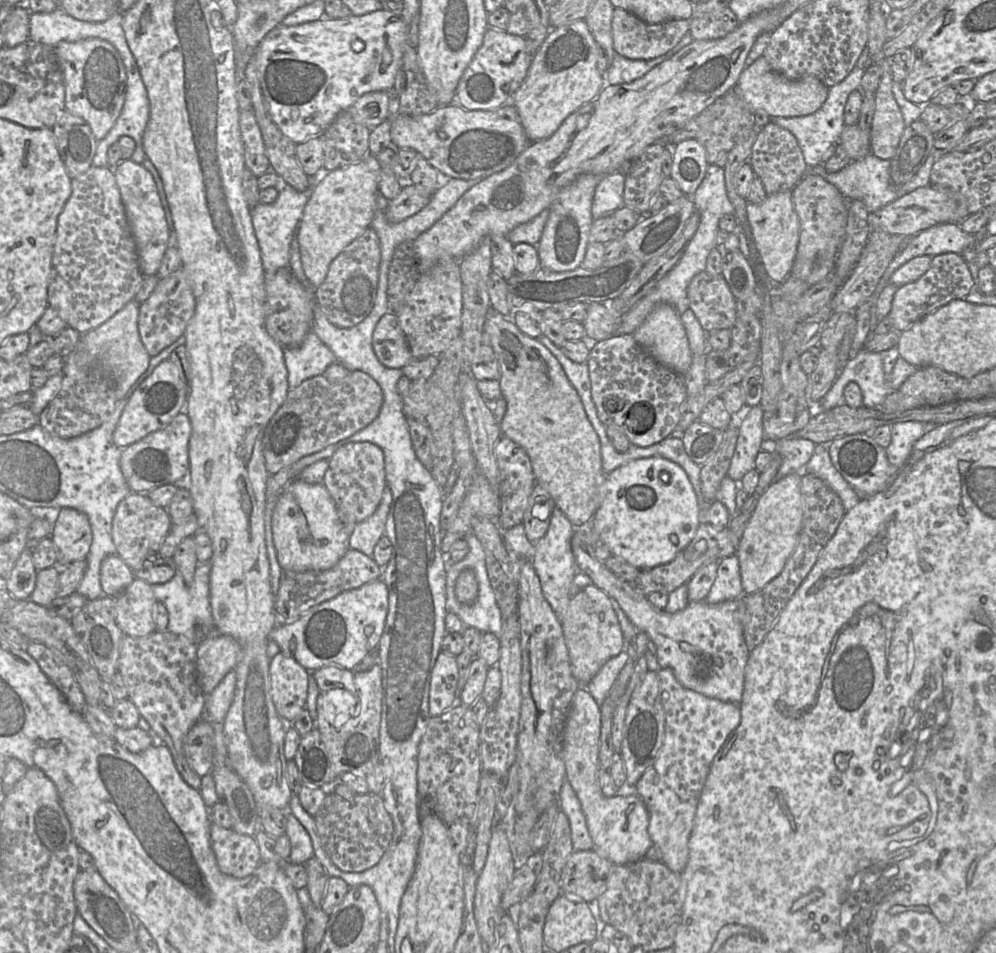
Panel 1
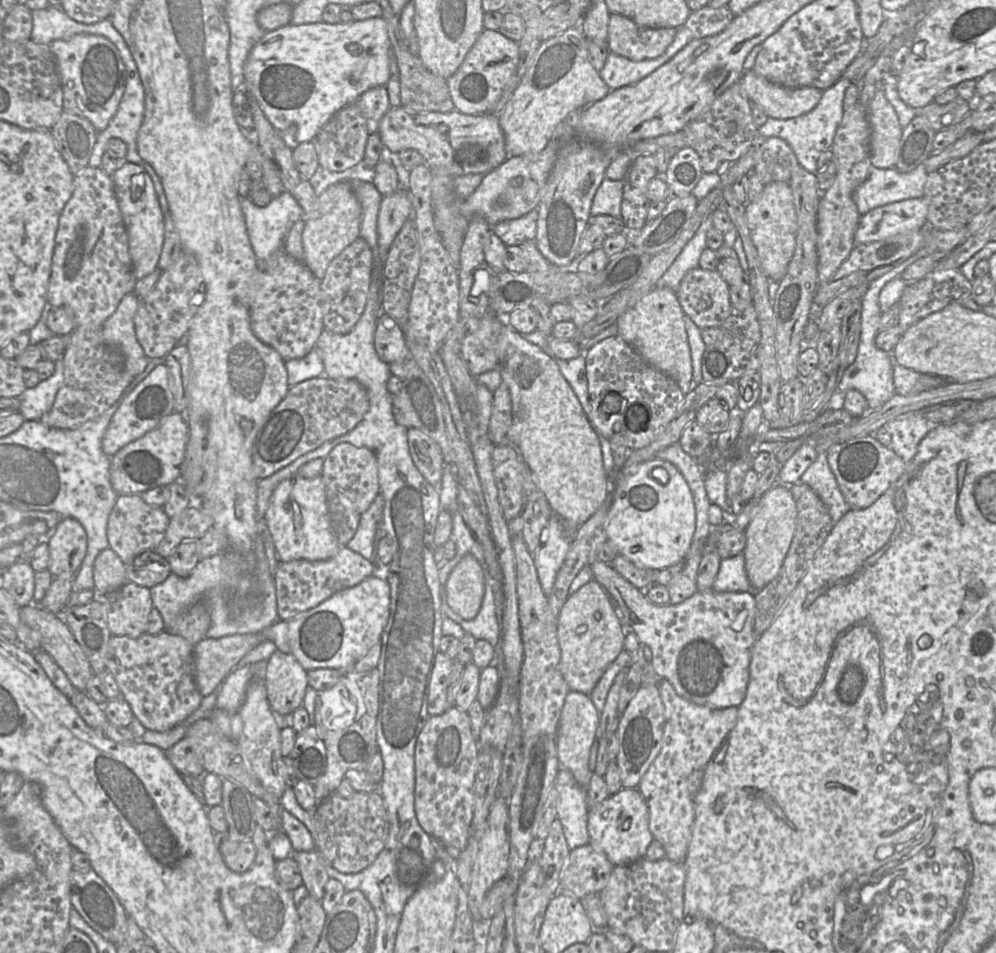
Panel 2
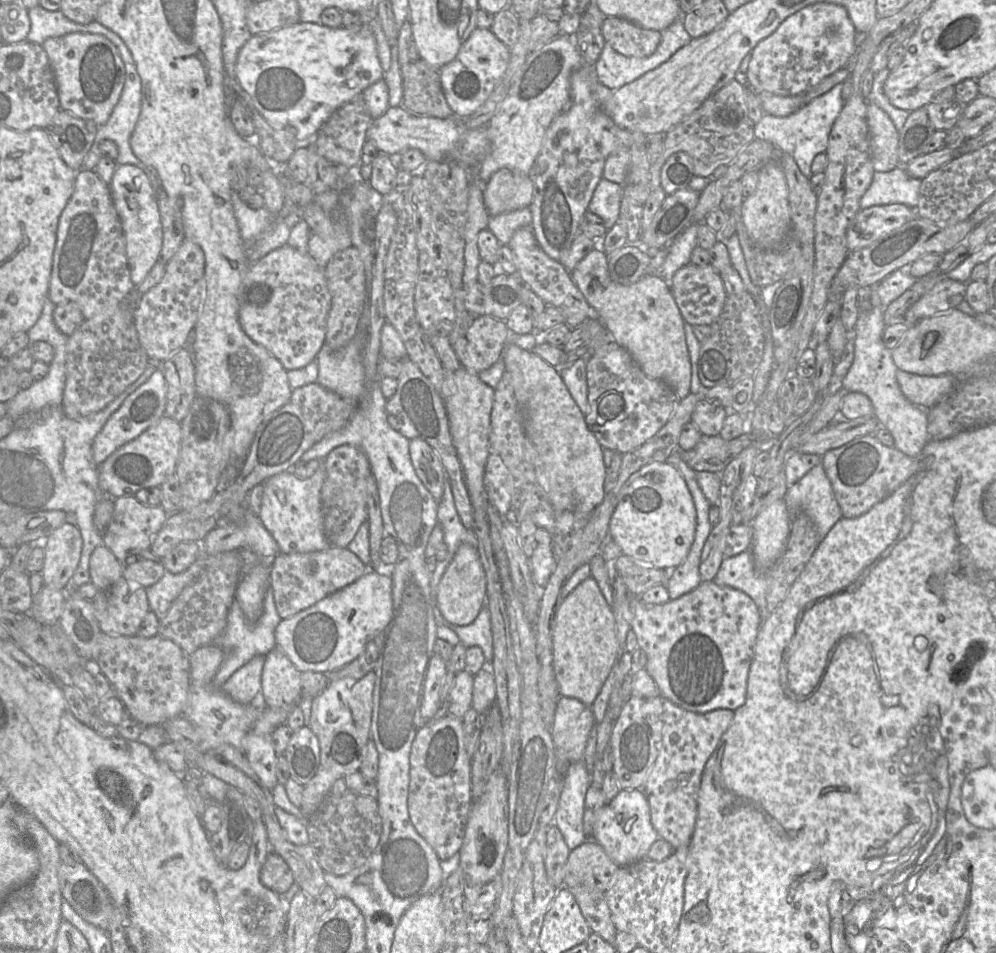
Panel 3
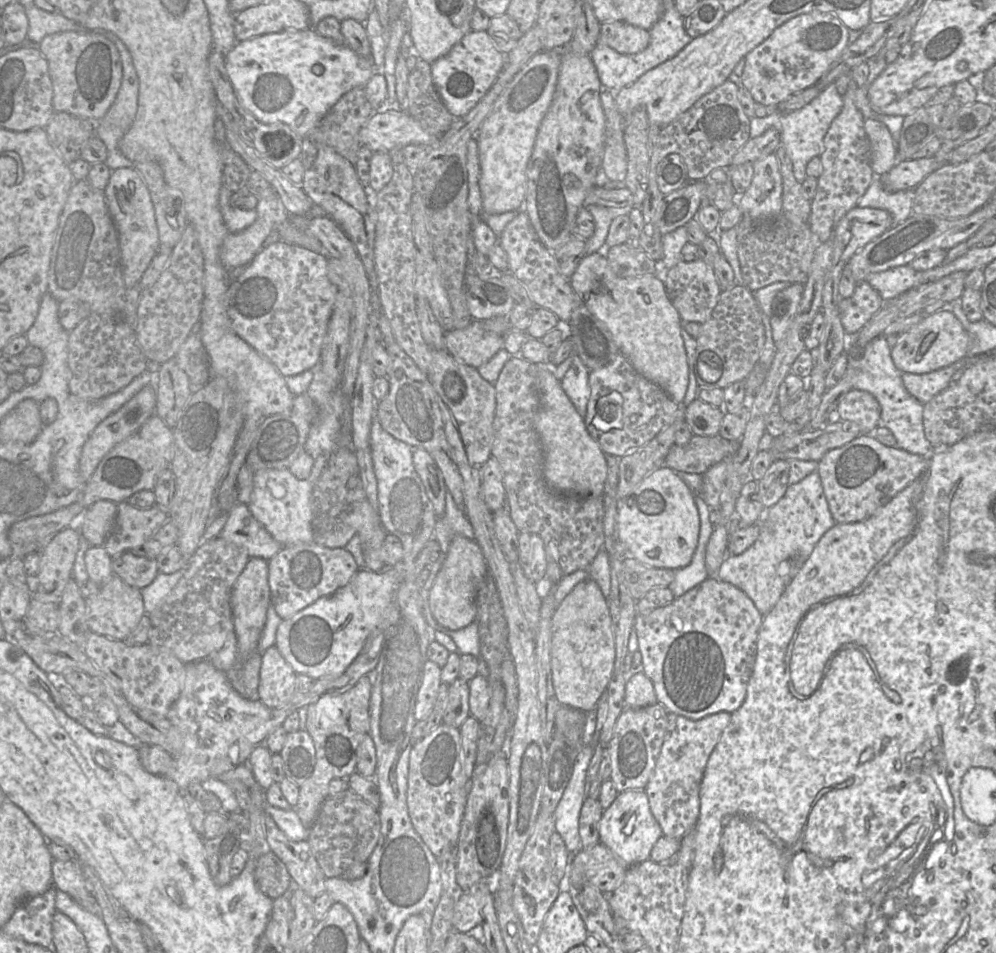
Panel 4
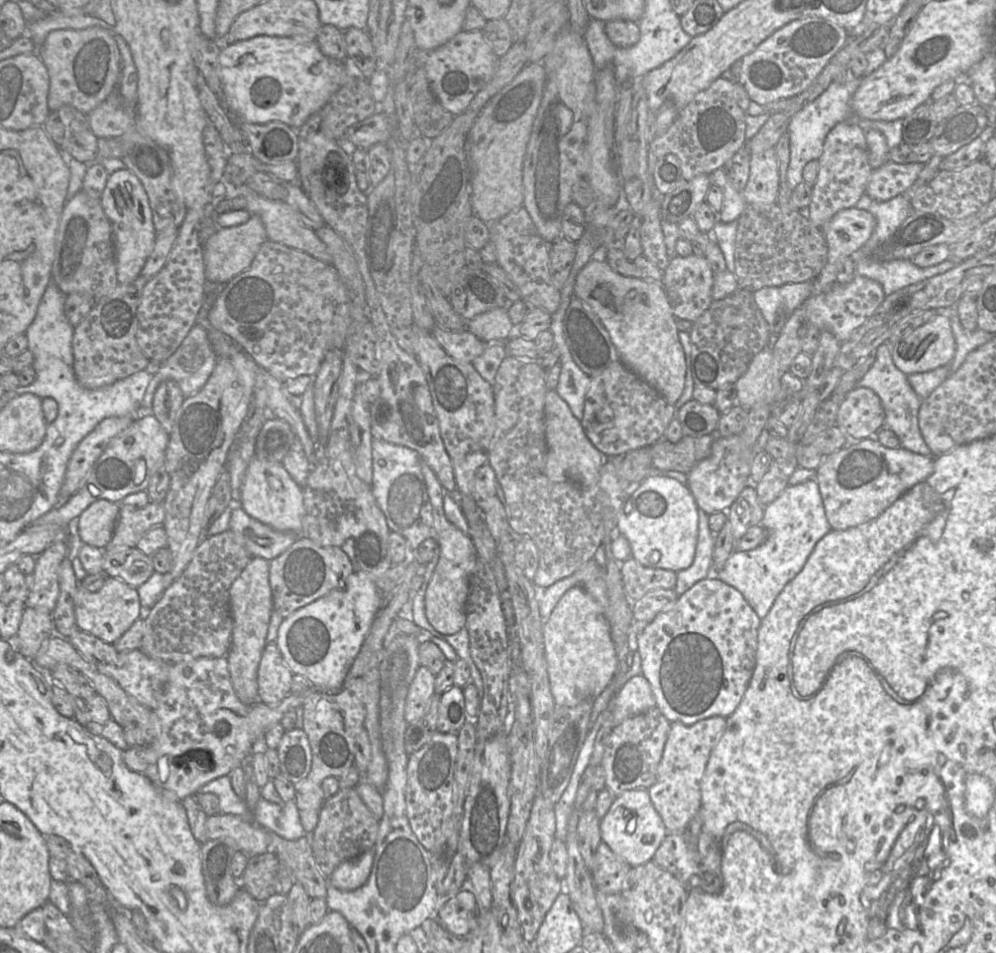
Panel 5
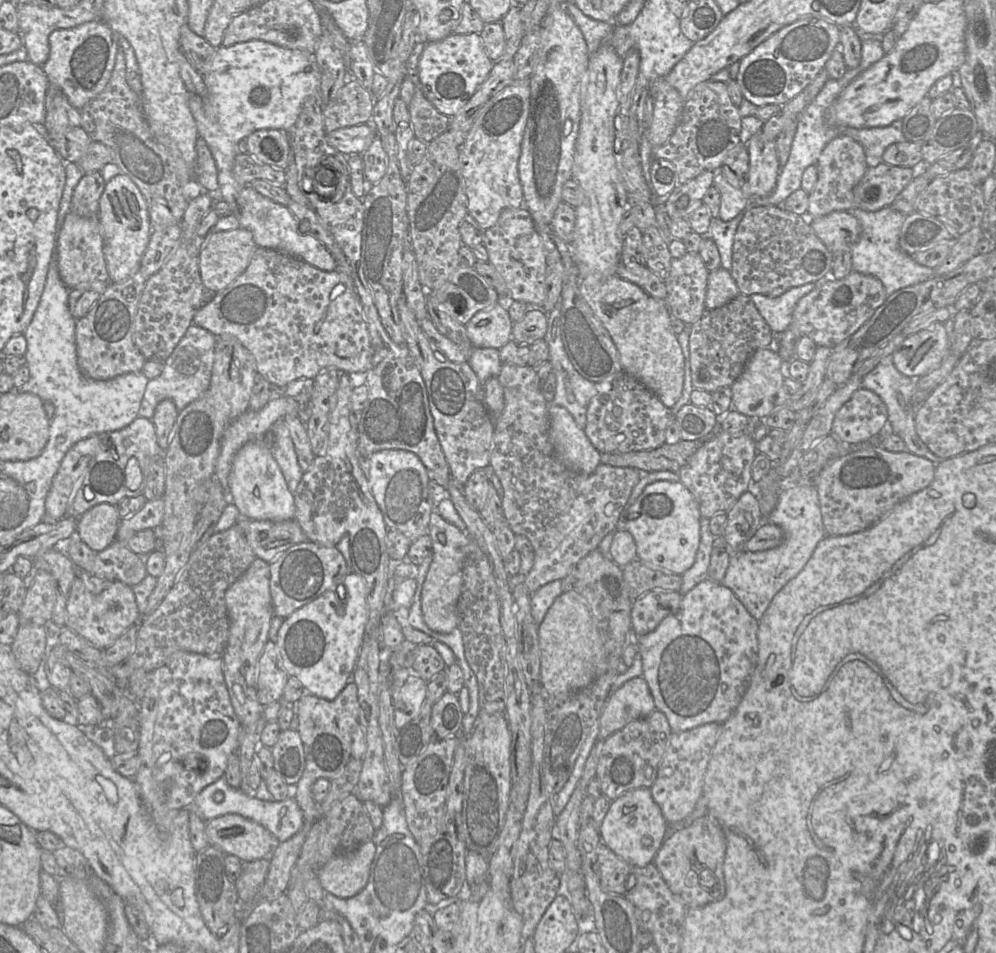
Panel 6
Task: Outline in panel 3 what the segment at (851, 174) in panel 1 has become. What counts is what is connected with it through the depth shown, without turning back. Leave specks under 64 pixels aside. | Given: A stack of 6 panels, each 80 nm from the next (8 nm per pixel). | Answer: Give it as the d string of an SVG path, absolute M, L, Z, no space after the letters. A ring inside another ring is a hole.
M901 165L889 172L875 171L869 188L860 200L860 209L888 204L904 204L916 209L919 201L921 183L921 179L911 177L907 173L906 168Z

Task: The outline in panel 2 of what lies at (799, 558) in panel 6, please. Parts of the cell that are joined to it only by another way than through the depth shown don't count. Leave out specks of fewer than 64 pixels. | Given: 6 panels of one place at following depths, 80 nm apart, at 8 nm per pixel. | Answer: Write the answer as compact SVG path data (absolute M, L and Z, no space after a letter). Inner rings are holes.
M827 452L818 454L815 462L801 476L801 482L808 485L827 506L833 524L837 524L850 510L828 464ZM743 553L721 560L712 589L717 592L748 592L752 595L759 591L748 579Z

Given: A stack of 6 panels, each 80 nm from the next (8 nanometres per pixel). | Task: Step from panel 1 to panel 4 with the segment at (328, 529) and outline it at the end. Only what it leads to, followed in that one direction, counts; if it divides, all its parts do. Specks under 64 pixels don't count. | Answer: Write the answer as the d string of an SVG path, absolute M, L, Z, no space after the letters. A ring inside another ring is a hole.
M329 455L315 457L310 476L305 480L297 479L289 469L262 469L253 474L253 490L248 508L262 526L282 547L313 542L312 531L312 493L313 487L328 464Z

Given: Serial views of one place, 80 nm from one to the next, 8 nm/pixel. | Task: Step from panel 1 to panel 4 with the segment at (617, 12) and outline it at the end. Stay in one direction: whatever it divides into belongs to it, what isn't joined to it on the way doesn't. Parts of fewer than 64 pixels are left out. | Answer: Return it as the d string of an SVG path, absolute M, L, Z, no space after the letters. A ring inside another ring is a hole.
M619 20L601 22L600 35L608 46L621 54L641 52L650 41L648 30Z

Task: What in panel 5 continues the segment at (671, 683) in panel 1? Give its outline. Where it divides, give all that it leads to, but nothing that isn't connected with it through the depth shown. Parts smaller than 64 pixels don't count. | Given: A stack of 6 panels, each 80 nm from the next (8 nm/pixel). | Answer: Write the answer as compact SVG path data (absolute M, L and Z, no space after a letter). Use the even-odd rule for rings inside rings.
M713 716L692 725L671 722L670 731L657 768L657 779L648 788L650 799L663 819L667 833L684 831L694 815L701 811L702 782L711 753L726 728L726 718Z

